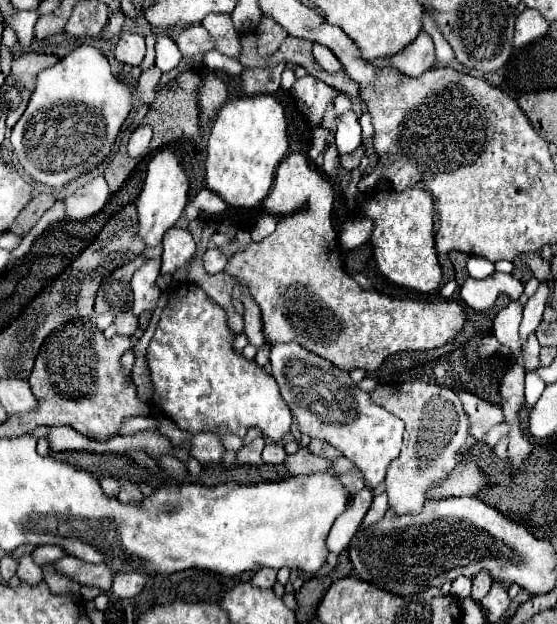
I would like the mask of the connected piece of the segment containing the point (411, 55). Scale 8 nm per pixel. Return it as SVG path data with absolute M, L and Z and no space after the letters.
M421 32L405 50L389 60L373 60L373 66L395 66L407 76L419 76L435 66L435 46L427 32Z

